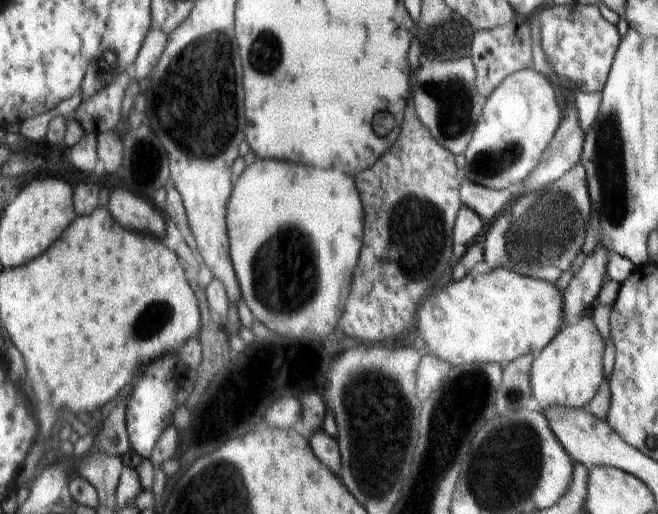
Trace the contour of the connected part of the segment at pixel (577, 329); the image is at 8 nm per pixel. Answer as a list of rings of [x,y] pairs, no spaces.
[[[580,316],[571,322],[564,322],[556,336],[537,354],[531,364],[531,389],[533,397],[538,401],[540,410],[552,405],[570,408],[587,408],[604,378],[602,356],[605,342],[592,317]]]

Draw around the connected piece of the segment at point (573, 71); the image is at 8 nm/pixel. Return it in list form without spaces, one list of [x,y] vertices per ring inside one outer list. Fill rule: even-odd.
[[[549,3],[538,10],[540,18],[540,46],[556,74],[572,80],[581,92],[600,92],[622,39],[616,25],[606,21],[598,5],[568,3],[556,6]]]

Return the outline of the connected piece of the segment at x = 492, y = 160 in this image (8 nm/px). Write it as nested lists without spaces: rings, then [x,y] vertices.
[[[531,67],[508,75],[485,100],[473,137],[463,152],[466,166],[459,170],[458,176],[466,177],[486,188],[515,189],[538,166],[543,152],[556,134],[562,119],[562,110],[556,100],[556,90],[542,73]]]

